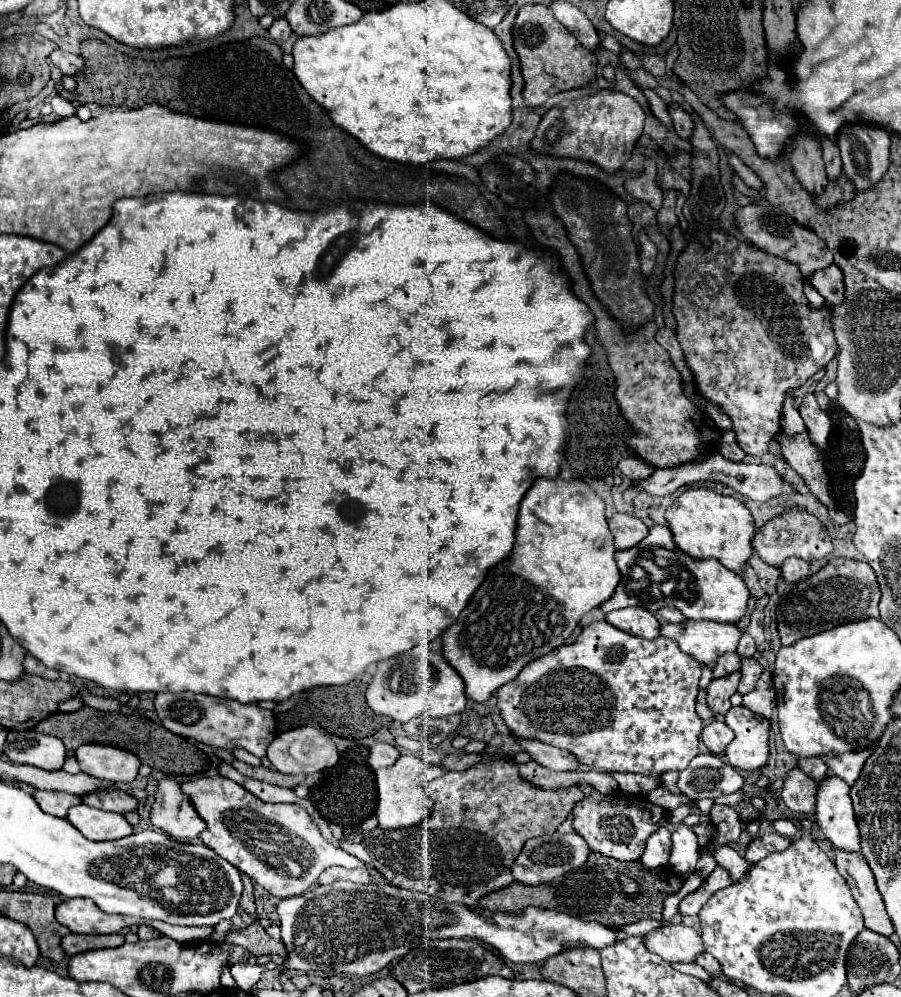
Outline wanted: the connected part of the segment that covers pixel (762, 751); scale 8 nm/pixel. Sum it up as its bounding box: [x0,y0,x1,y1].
[724,706,770,772]

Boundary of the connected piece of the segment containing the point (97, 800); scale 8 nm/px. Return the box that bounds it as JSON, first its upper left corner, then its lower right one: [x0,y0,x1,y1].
[82,790,138,814]

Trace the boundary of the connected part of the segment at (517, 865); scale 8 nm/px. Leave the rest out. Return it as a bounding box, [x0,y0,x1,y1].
[512,832,590,886]

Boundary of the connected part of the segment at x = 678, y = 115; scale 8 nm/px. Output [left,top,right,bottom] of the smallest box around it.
[668,102,694,138]

